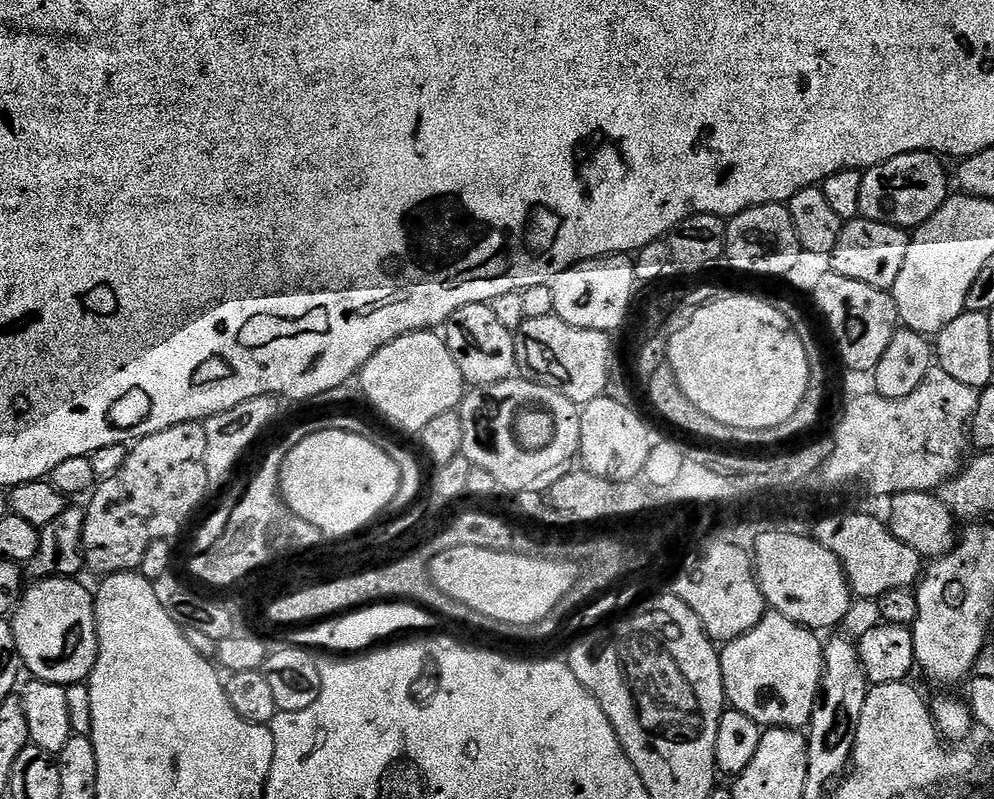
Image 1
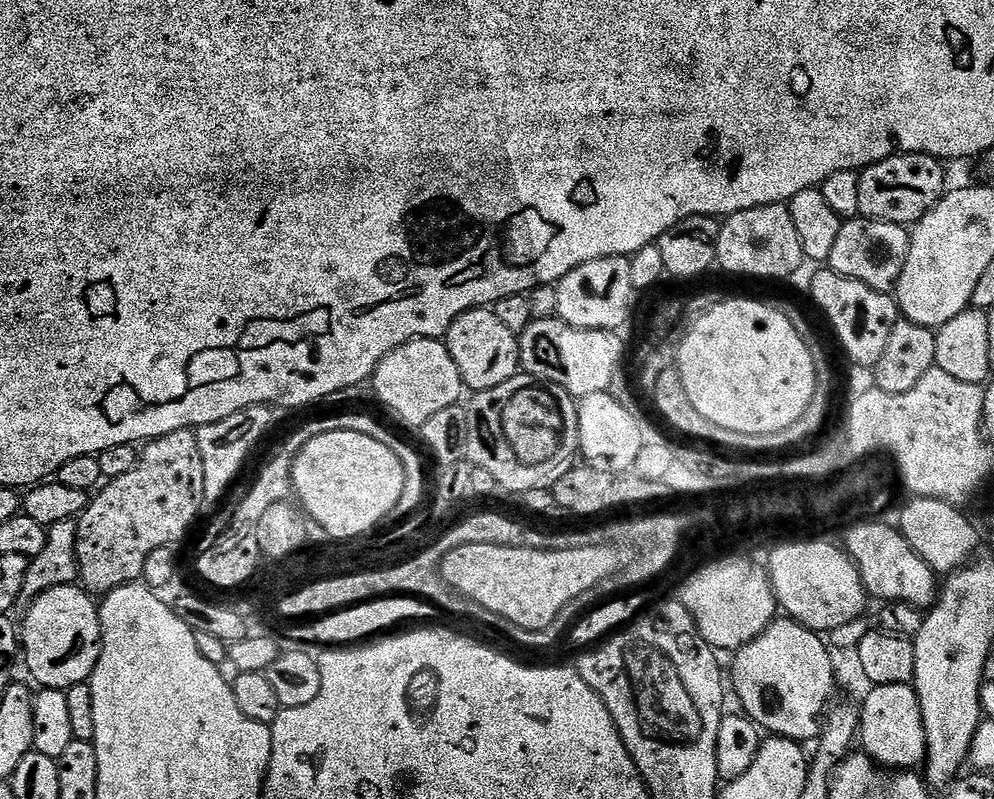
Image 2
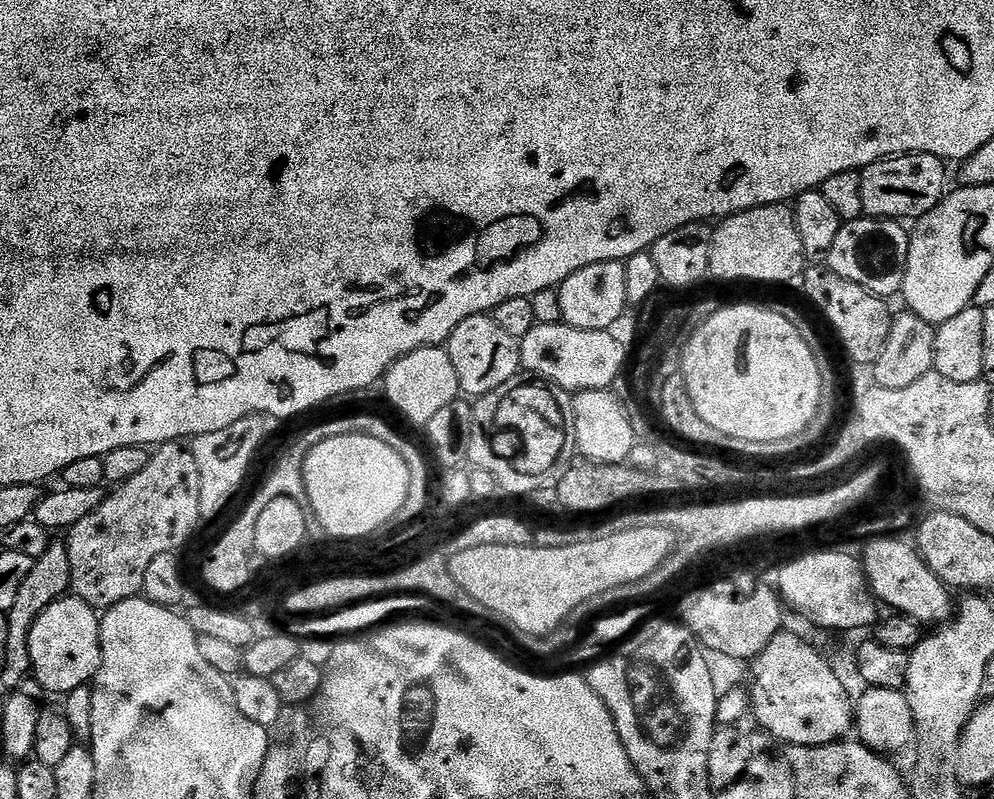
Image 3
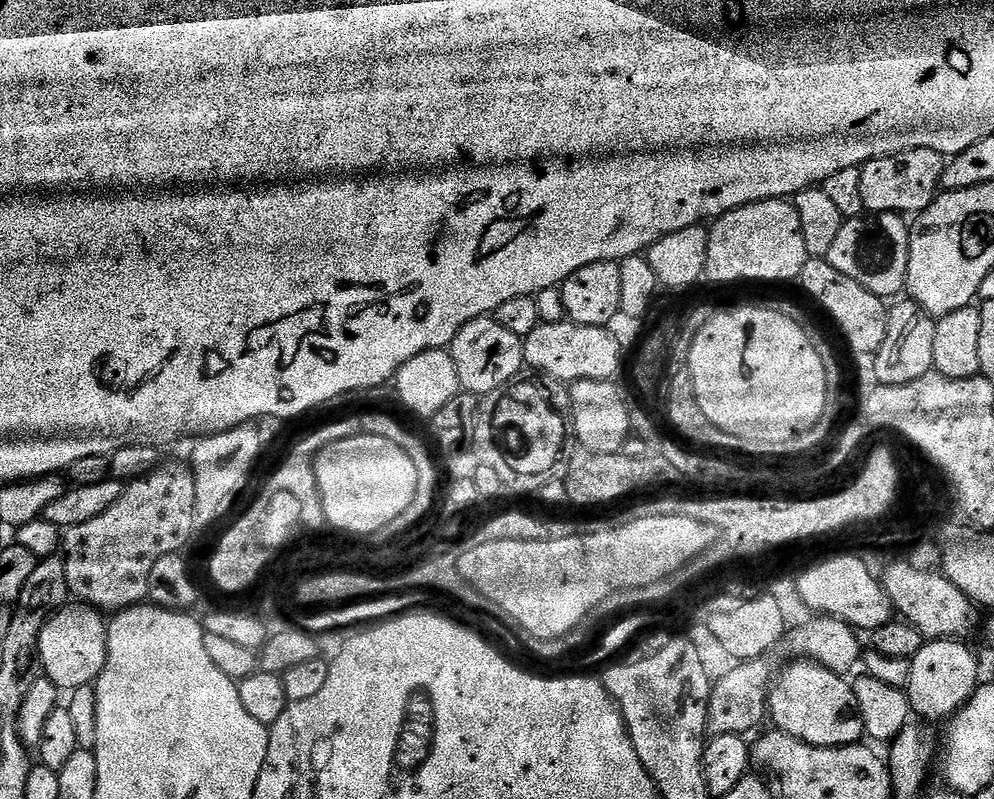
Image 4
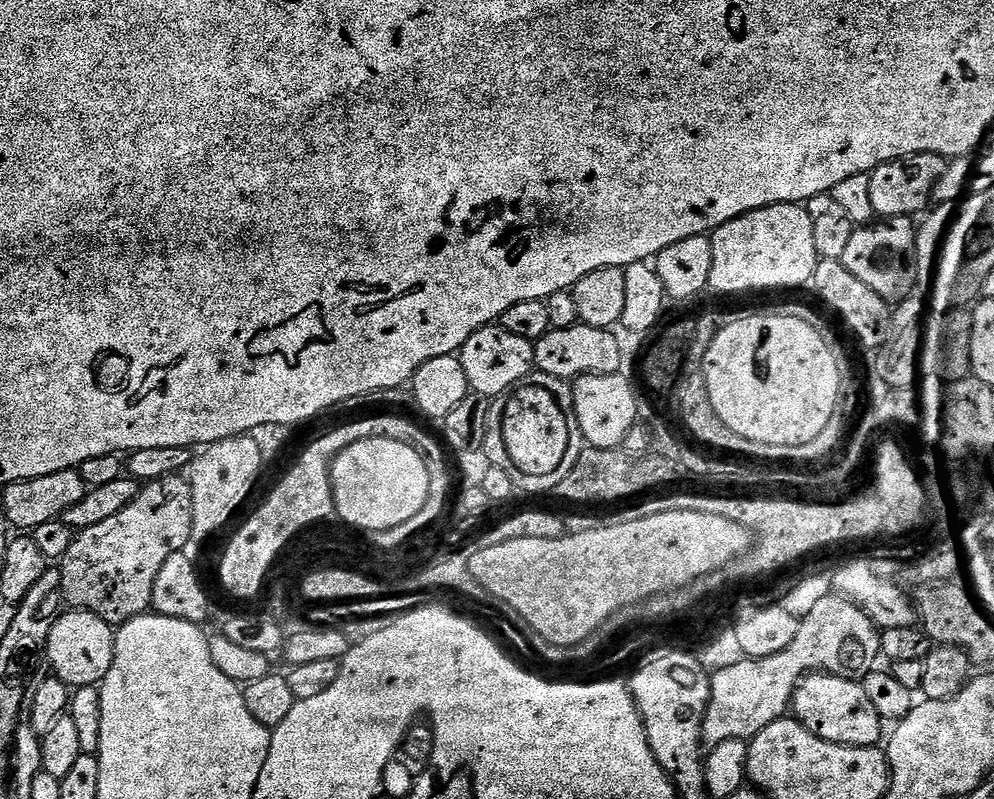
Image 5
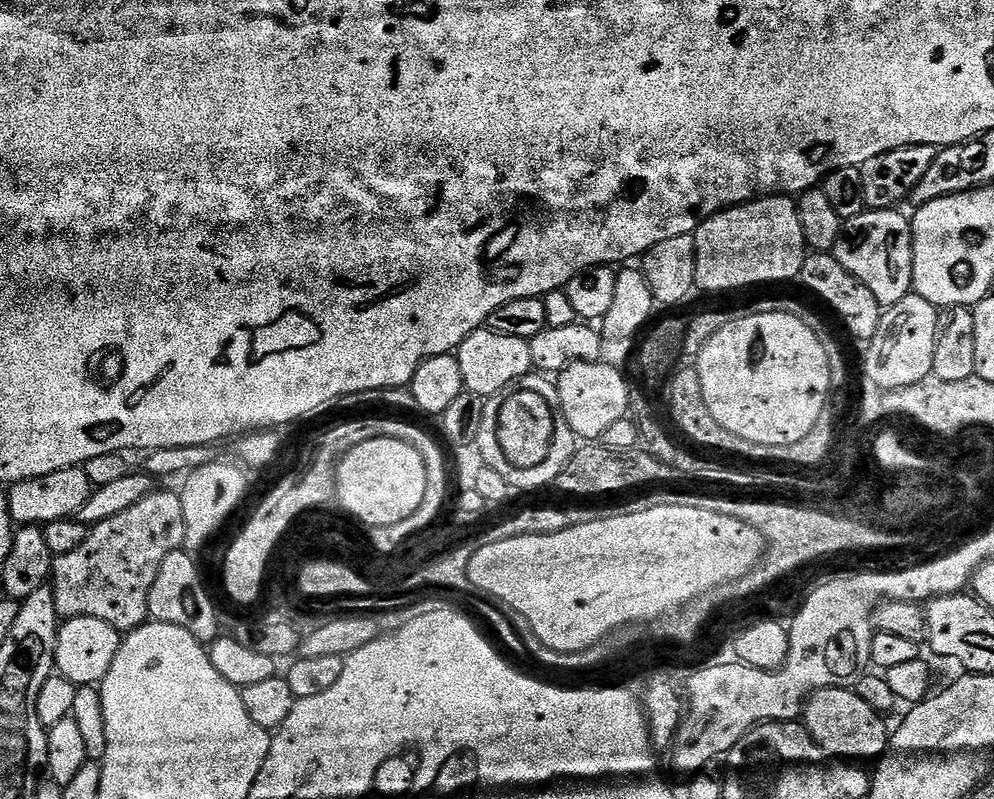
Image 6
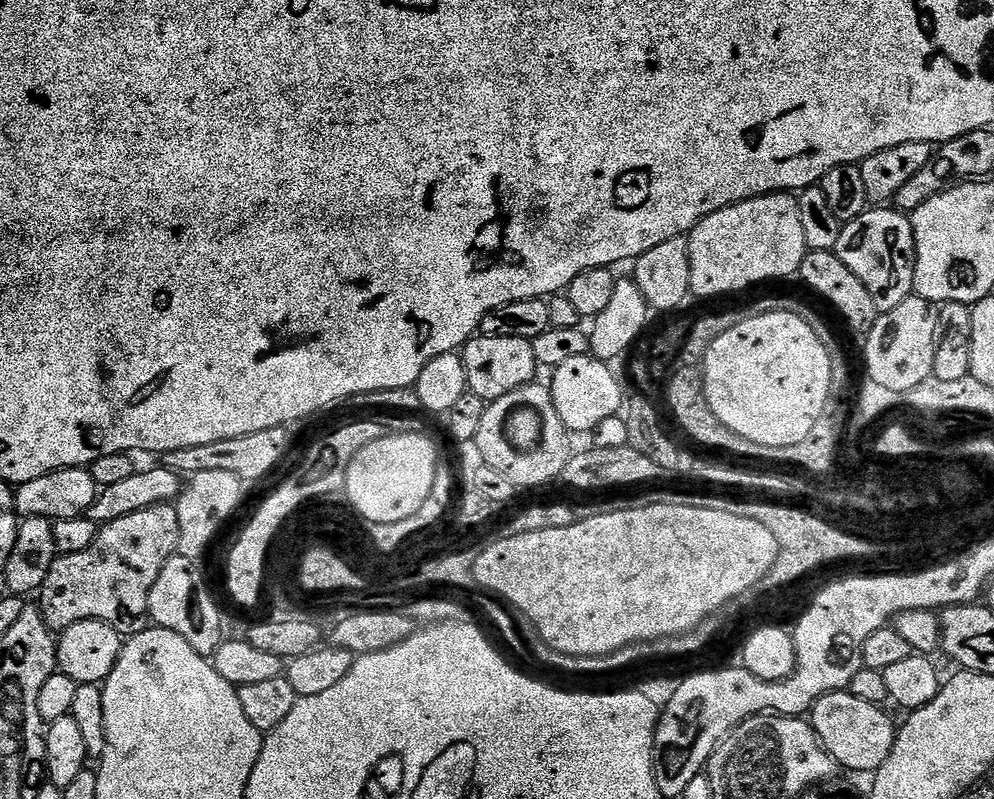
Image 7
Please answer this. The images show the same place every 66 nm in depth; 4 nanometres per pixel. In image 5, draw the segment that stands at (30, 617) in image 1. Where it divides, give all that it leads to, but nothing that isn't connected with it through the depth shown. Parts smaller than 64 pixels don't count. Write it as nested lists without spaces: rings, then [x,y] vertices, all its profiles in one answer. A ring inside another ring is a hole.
[[[68,610],[57,616],[48,639],[47,663],[54,671],[55,679],[73,689],[91,684],[99,685],[114,662],[116,632],[113,625],[107,624],[92,612]]]

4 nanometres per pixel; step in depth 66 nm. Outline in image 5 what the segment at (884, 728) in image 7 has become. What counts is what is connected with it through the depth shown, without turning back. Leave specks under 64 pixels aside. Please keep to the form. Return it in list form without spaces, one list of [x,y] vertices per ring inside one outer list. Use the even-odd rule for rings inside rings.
[[[805,675],[797,683],[790,703],[790,712],[796,723],[805,732],[831,744],[848,744],[851,748],[873,747],[880,736],[880,726],[873,709],[864,702],[861,685],[852,682],[843,676]]]

